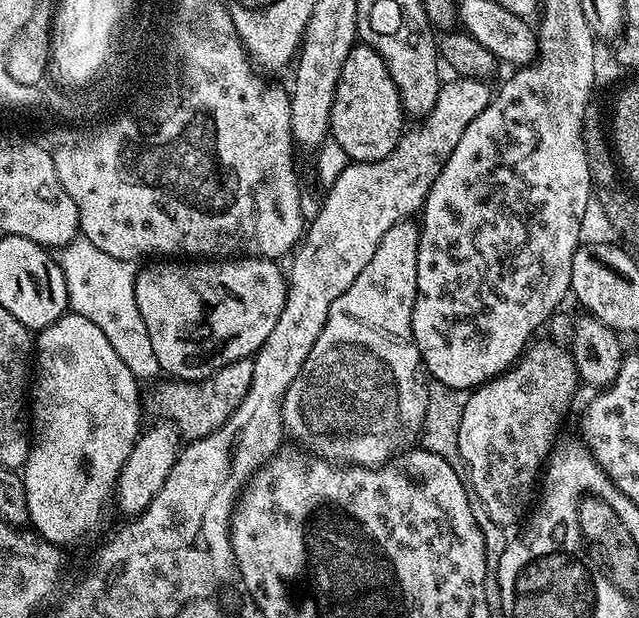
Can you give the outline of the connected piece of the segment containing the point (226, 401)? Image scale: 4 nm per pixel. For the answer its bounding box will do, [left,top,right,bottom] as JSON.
[147,360,253,441]

